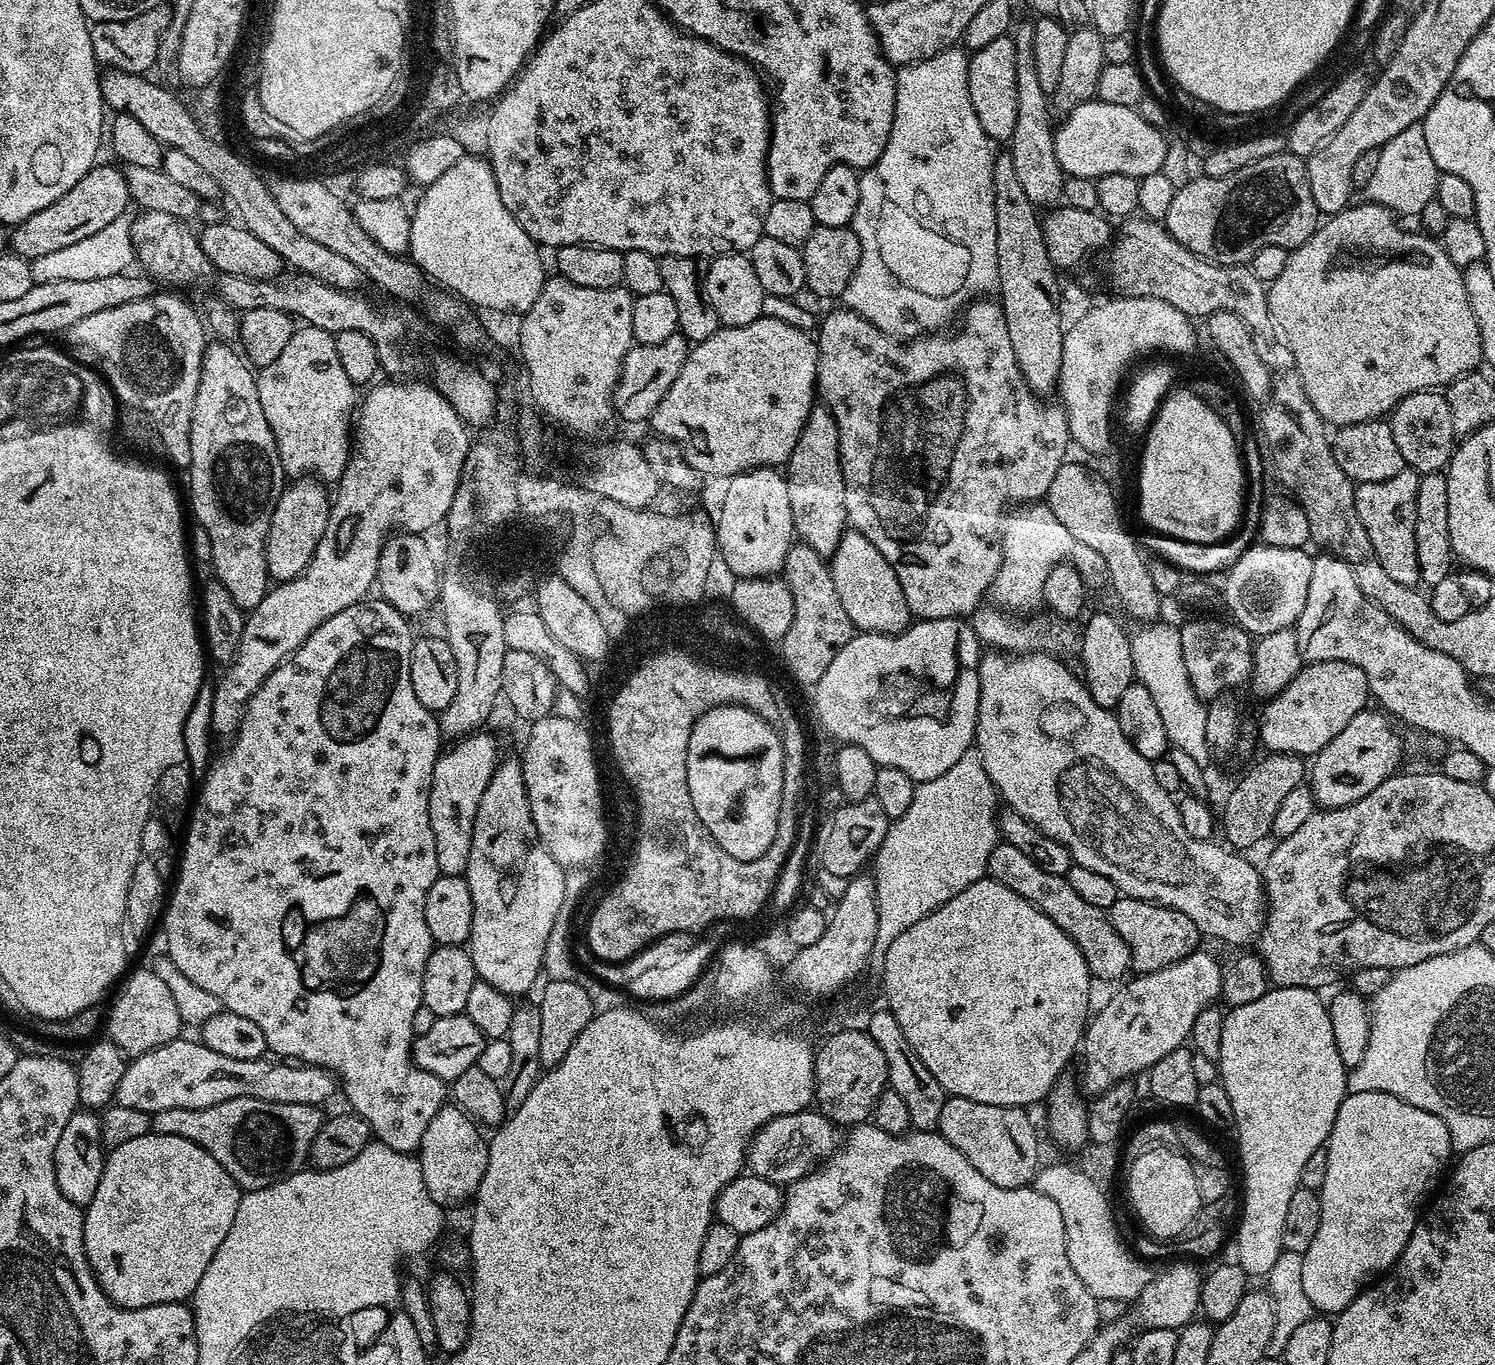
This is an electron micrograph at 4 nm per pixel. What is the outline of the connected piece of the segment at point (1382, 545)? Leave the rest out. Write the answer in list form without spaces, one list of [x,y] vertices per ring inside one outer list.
[[[1405,470],[1386,478],[1382,482],[1356,484],[1356,509],[1366,534],[1370,534],[1370,546],[1378,554],[1378,562],[1394,582],[1416,588],[1421,583],[1418,566],[1418,546],[1414,542],[1414,518],[1416,517],[1416,495],[1421,473]]]

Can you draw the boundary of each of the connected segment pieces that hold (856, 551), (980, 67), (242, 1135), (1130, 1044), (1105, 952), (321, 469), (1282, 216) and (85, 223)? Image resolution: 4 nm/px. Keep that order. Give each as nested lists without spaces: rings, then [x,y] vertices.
[[[845,531],[836,552],[830,557],[830,571],[834,590],[838,590],[842,607],[850,614],[853,629],[861,633],[876,632],[880,636],[898,636],[910,626],[913,615],[906,606],[898,574],[894,574],[890,562],[878,554],[876,547],[861,532]]]
[[[1011,35],[994,38],[990,46],[982,46],[971,53],[968,61],[970,102],[978,122],[989,141],[1011,141],[1014,122],[1018,122],[1018,88],[1015,85],[1015,42]]]
[[[243,1096],[218,1102],[218,1106],[206,1106],[202,1110],[162,1110],[152,1116],[152,1127],[159,1136],[186,1138],[202,1146],[202,1150],[219,1162],[244,1192],[262,1192],[266,1186],[277,1184],[305,1167],[314,1138],[324,1127],[326,1116],[320,1112],[323,1111],[315,1104],[279,1104]]]
[[[1197,950],[1162,970],[1136,974],[1127,982],[1121,983],[1117,987],[1121,988],[1101,1006],[1100,1013],[1091,1017],[1082,1037],[1082,1054],[1084,1052],[1084,1060],[1088,1063],[1084,1068],[1085,1090],[1099,1094],[1120,1080],[1135,1077],[1135,1072],[1147,1073],[1158,1061],[1166,1058],[1166,1054],[1181,1047],[1192,1035],[1194,1018],[1198,1018],[1204,1008],[1215,1005],[1221,999],[1223,977],[1222,964],[1210,953]]]
[[[998,842],[994,846],[988,860],[987,875],[1002,886],[1014,890],[1014,894],[1018,894],[1051,918],[1054,926],[1063,930],[1076,943],[1078,950],[1082,950],[1082,958],[1086,958],[1088,971],[1097,981],[1100,979],[1120,982],[1129,975],[1132,966],[1130,950],[1118,930],[1114,930],[1108,920],[1107,911],[1085,902],[1065,877],[1046,873],[1042,867],[1018,850],[1018,847],[1005,842]]]
[[[297,327],[286,350],[270,366],[259,369],[256,385],[285,473],[292,478],[315,474],[321,481],[336,482],[345,466],[344,443],[350,440],[348,423],[353,423],[358,408],[358,388],[338,358],[335,335],[321,328]]]
[[[1287,150],[1275,152],[1229,176],[1197,175],[1188,184],[1175,189],[1166,217],[1169,234],[1186,250],[1209,260],[1212,264],[1244,266],[1262,246],[1273,244],[1289,250],[1301,248],[1313,239],[1318,227],[1318,213],[1314,194],[1310,194],[1305,161]]]
[[[103,162],[97,163],[75,186],[66,190],[62,198],[58,198],[50,206],[38,210],[21,224],[15,225],[10,232],[10,248],[17,256],[23,256],[31,262],[43,255],[66,249],[84,239],[99,237],[107,233],[108,228],[124,211],[130,208],[128,187],[123,173],[111,168]]]

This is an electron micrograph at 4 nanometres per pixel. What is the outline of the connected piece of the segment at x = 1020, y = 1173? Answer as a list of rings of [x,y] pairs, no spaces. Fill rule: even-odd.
[[[949,1095],[942,1106],[938,1132],[968,1159],[970,1166],[974,1166],[982,1178],[994,1182],[994,1186],[1026,1188],[1033,1183],[1033,1176],[1041,1163],[1040,1140],[1026,1113],[1024,1108],[990,1106],[970,1098]]]

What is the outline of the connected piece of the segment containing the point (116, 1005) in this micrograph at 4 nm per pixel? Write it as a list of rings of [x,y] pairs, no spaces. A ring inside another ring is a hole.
[[[144,966],[130,976],[123,981],[124,989],[113,1002],[112,1009],[107,1009],[106,1036],[124,1051],[125,1057],[137,1058],[177,1039],[182,1025],[178,1005],[174,1003],[169,987],[162,978],[158,978],[158,974],[152,972],[151,967]]]

